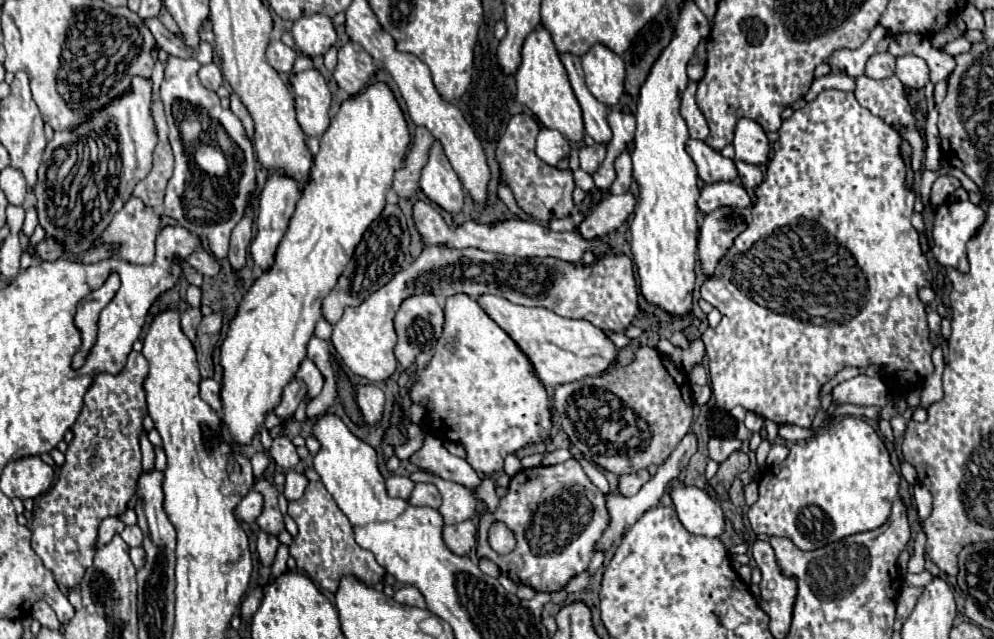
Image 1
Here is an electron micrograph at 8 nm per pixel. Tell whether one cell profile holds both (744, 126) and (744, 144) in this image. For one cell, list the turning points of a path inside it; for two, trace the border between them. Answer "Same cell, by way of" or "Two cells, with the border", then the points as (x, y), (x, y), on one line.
Same cell, by way of (744, 135)

